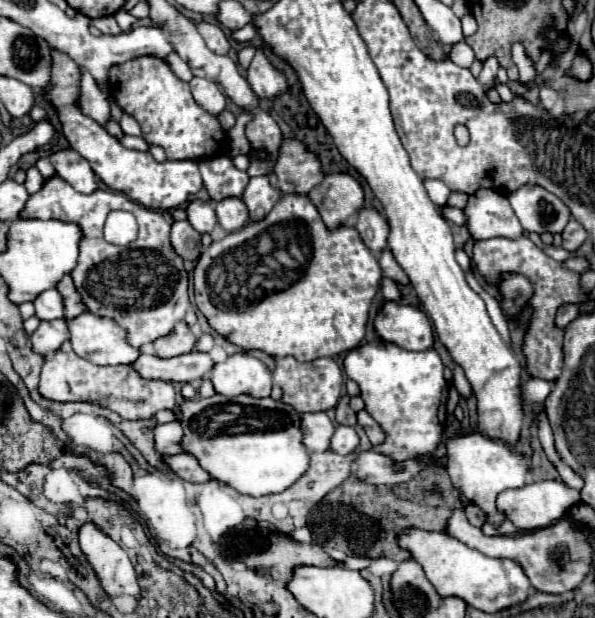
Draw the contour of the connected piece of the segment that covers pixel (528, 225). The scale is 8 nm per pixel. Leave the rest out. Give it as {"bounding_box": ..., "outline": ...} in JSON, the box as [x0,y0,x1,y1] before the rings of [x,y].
{"bounding_box":[508,185,570,233],"outline":[[[524,185],[508,199],[528,233],[562,233],[570,221],[570,209],[540,185]]]}

